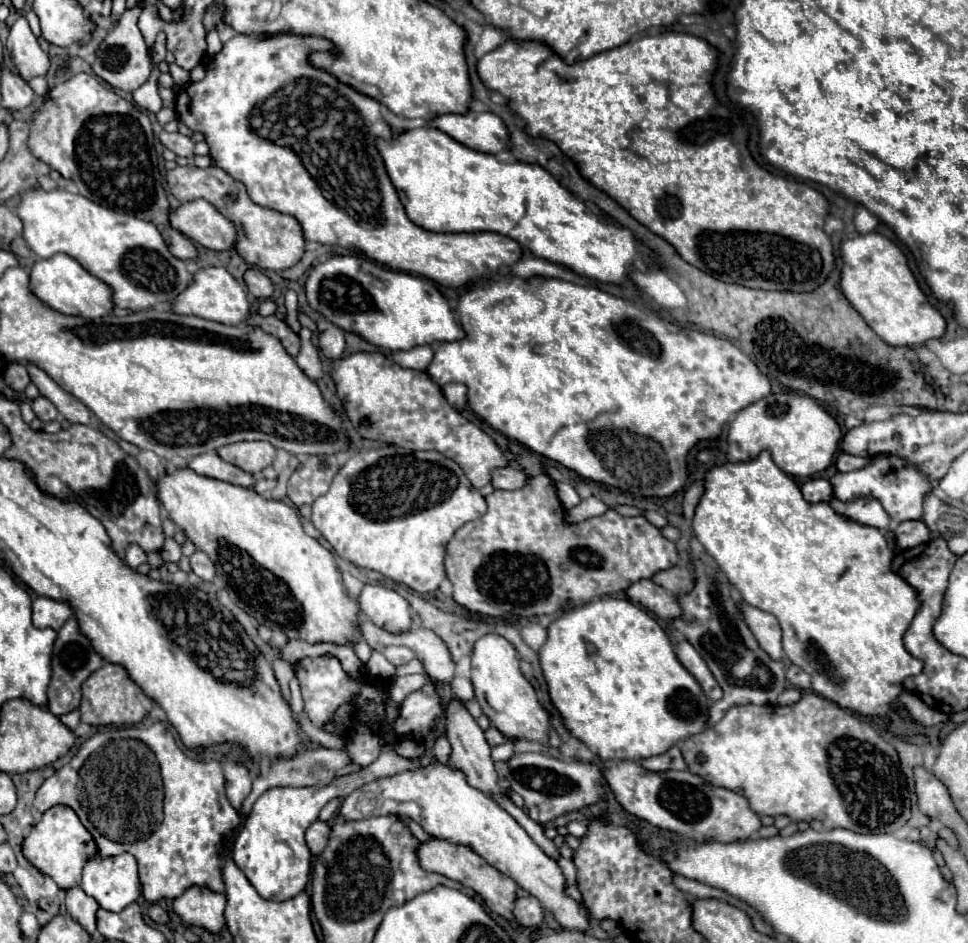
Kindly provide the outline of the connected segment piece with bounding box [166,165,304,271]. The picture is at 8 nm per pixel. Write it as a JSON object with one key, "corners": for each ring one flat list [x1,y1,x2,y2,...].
{"corners":[[194,165,176,167,168,171,168,187,170,193,178,201,194,201,194,199,206,199,212,203,222,215,226,215,230,221,236,223,238,229,238,243,236,251,244,261,250,265,256,265,260,269,272,269,272,271,284,271,300,261,304,255,304,237,300,223,292,215,278,213,274,209,260,207,250,201,244,185,236,179,232,179,226,171,218,167,206,167,198,169]]}

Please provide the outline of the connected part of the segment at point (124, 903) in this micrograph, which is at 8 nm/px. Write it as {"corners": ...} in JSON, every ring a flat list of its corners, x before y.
{"corners":[[128,853,124,855,116,855,116,857,102,857,102,855,94,855,86,865,84,865,84,873,82,873,82,881,80,881,80,889,94,897,96,903,112,913,122,911,124,907,128,907,130,903,134,903,140,897,140,881,138,881,138,871,136,871,136,859]]}

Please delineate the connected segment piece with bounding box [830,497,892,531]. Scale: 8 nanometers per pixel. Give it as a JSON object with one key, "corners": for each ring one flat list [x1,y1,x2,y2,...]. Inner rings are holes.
{"corners":[[860,497,852,503,842,503,838,499,832,499,830,505,836,513,840,513,842,517,846,517,850,521,856,521,860,525,876,527,880,531,890,531,890,527,892,527,892,521,888,517,888,513,882,509,882,505,876,499]]}

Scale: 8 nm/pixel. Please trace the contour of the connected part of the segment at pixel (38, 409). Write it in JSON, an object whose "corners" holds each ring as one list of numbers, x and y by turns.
{"corners":[[44,397,34,399,34,401,32,401,32,409,34,409,36,417,38,417,40,421,44,421,44,423,58,419,58,411,56,411,56,407,54,407,48,399,44,399]]}

